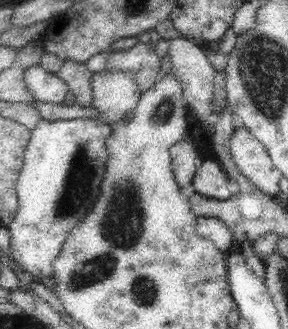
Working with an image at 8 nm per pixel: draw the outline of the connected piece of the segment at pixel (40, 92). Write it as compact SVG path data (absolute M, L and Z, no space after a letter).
M35 64L23 72L24 82L33 99L62 104L69 95L67 84L55 73Z

